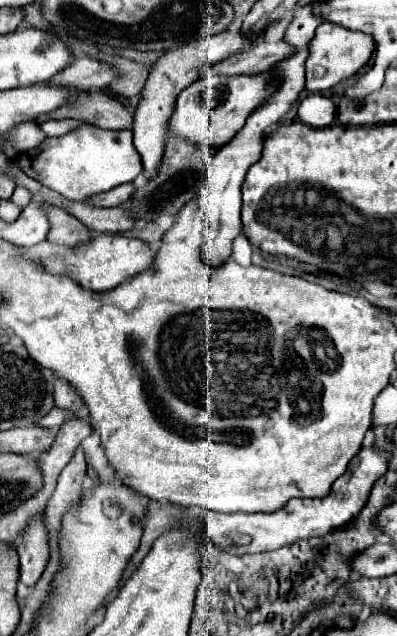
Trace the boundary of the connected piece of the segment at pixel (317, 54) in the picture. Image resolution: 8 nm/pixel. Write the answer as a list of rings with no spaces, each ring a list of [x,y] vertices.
[[[322,23],[316,29],[314,39],[308,45],[308,59],[306,59],[306,91],[326,91],[336,83],[352,77],[362,69],[376,51],[376,41],[368,33],[342,29],[338,25]]]

